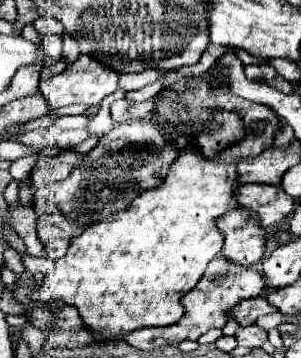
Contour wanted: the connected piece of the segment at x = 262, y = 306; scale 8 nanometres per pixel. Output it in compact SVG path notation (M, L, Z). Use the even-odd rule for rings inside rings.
M259 296L259 298L243 300L241 304L237 304L237 306L229 312L229 318L237 320L239 326L253 326L259 316L271 314L271 312L277 312L277 308L271 306L265 298Z

